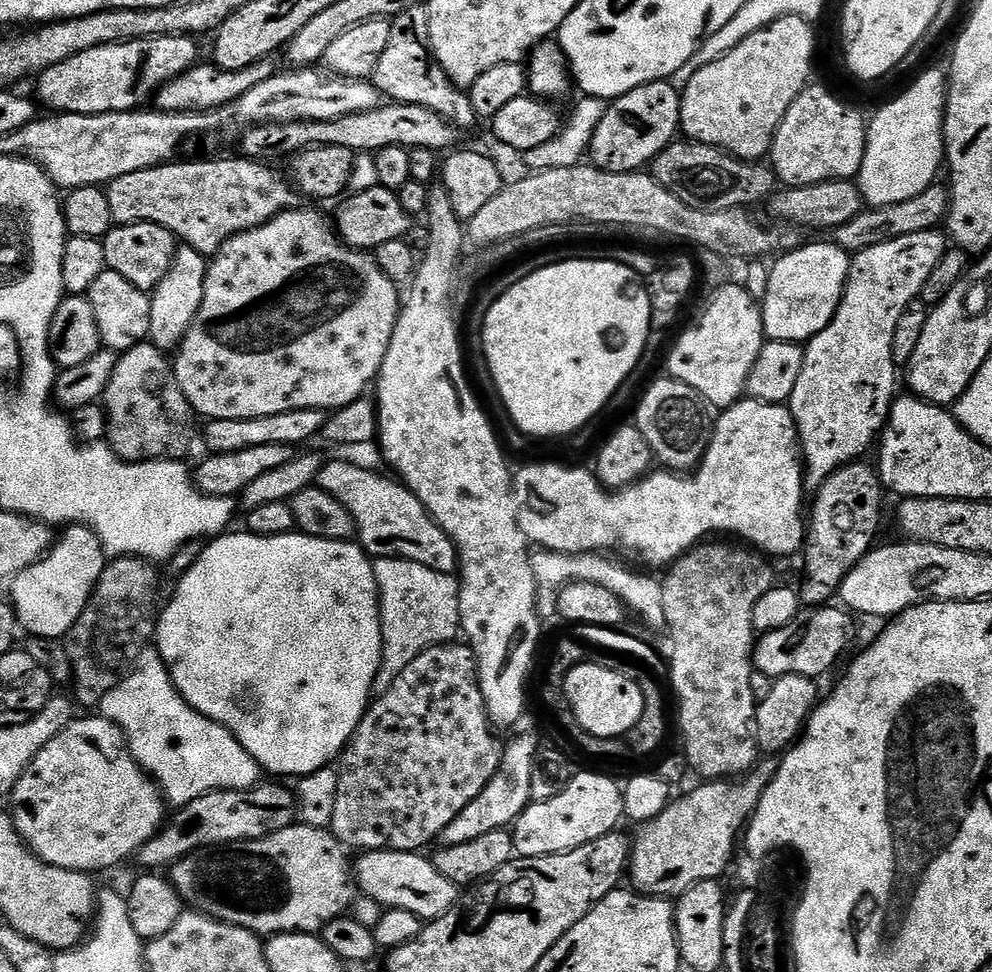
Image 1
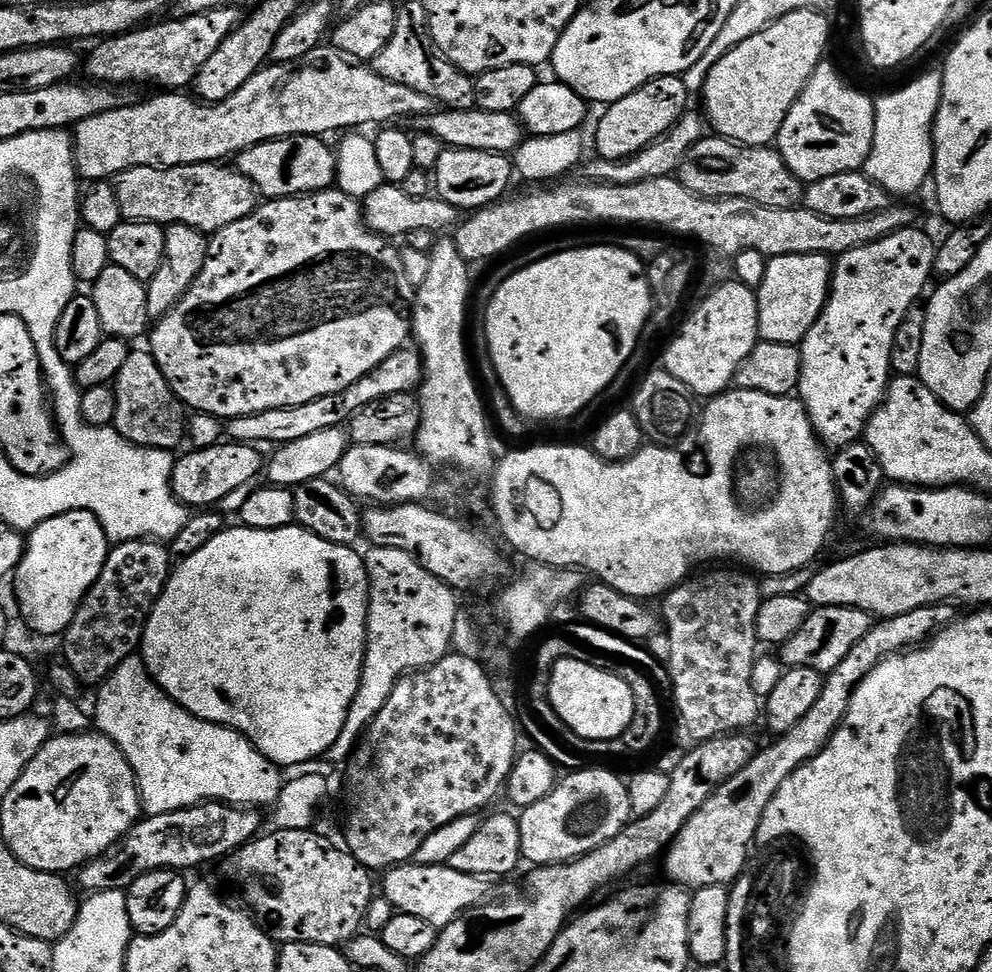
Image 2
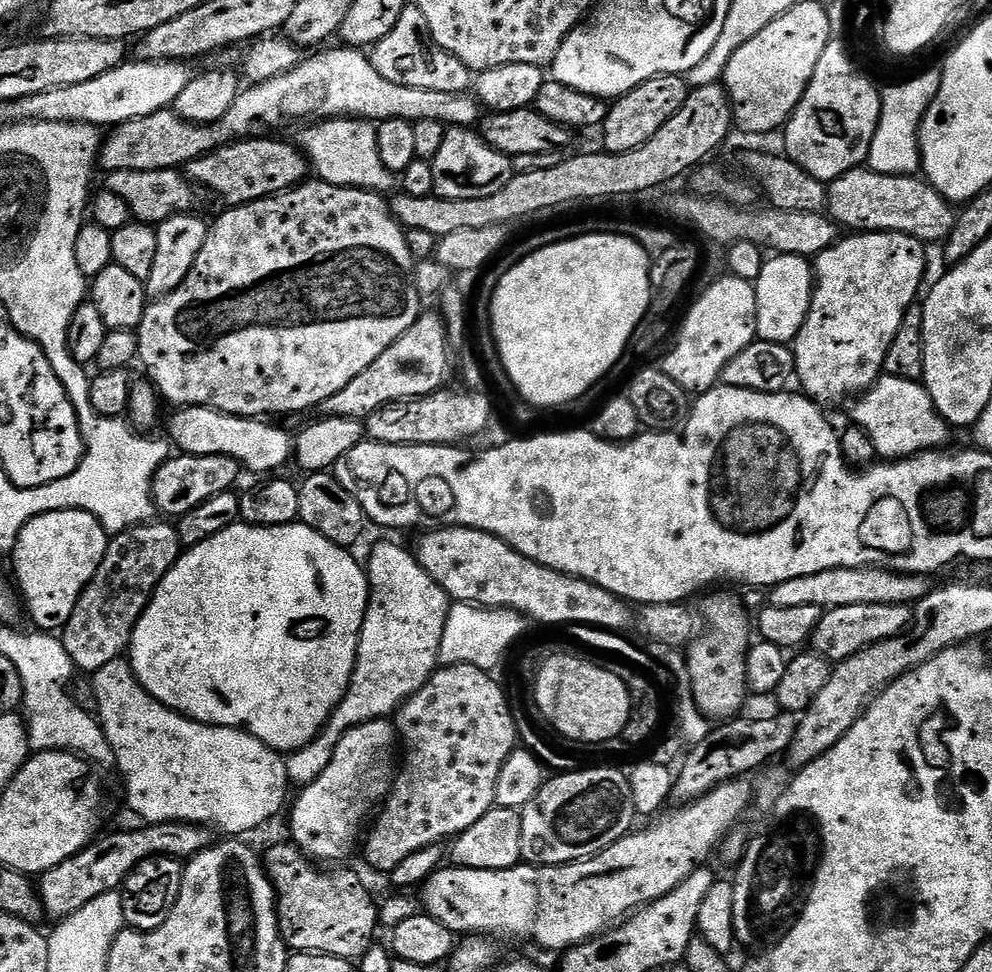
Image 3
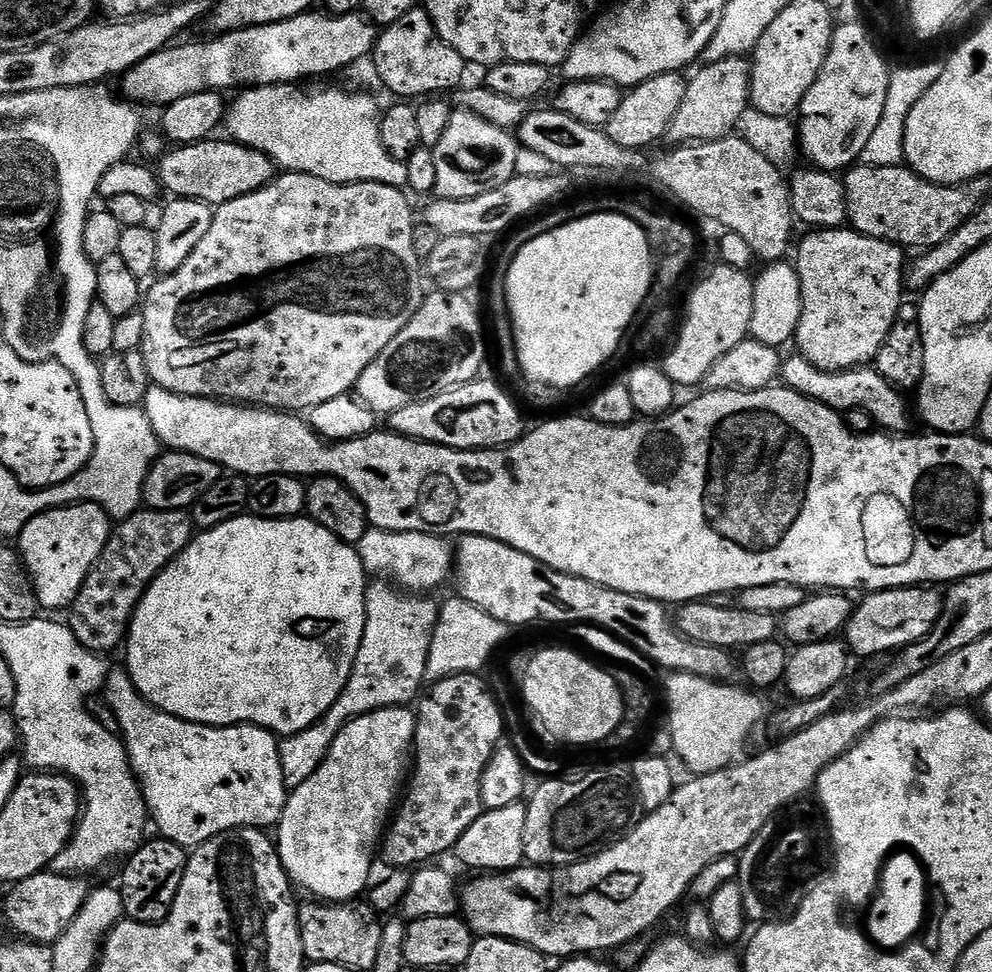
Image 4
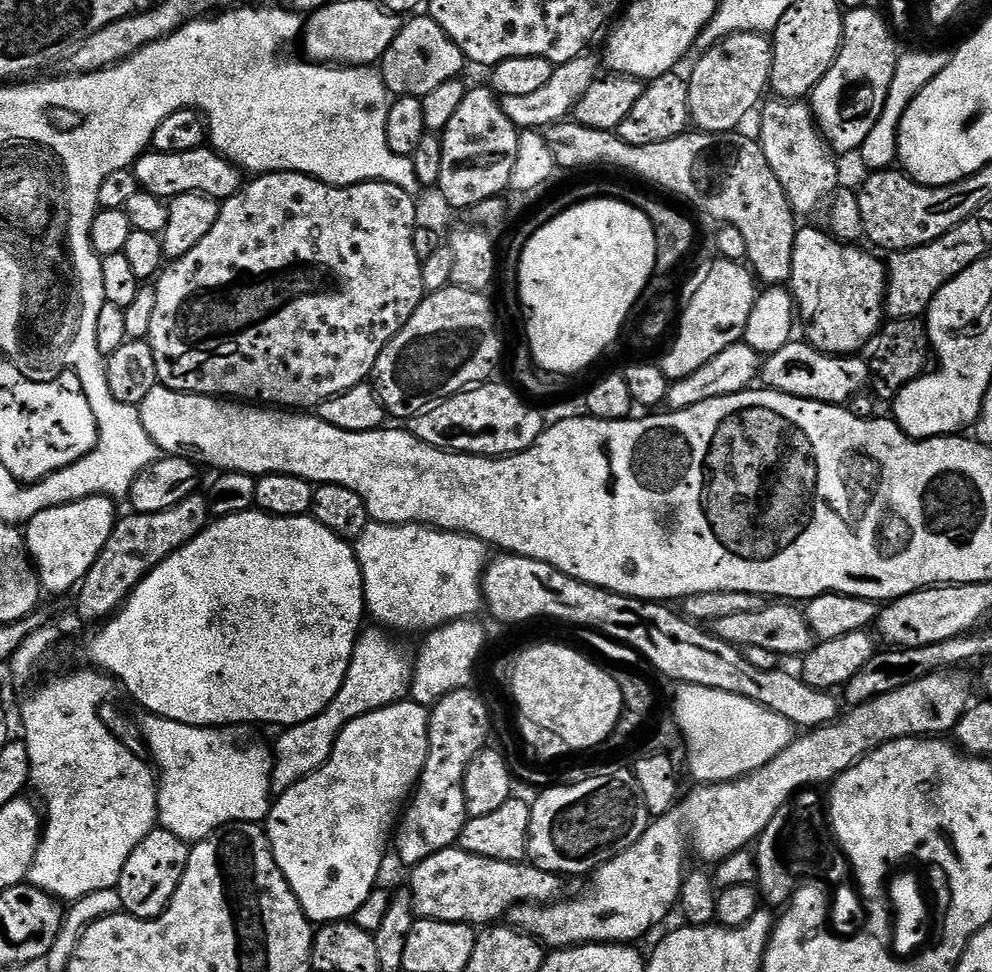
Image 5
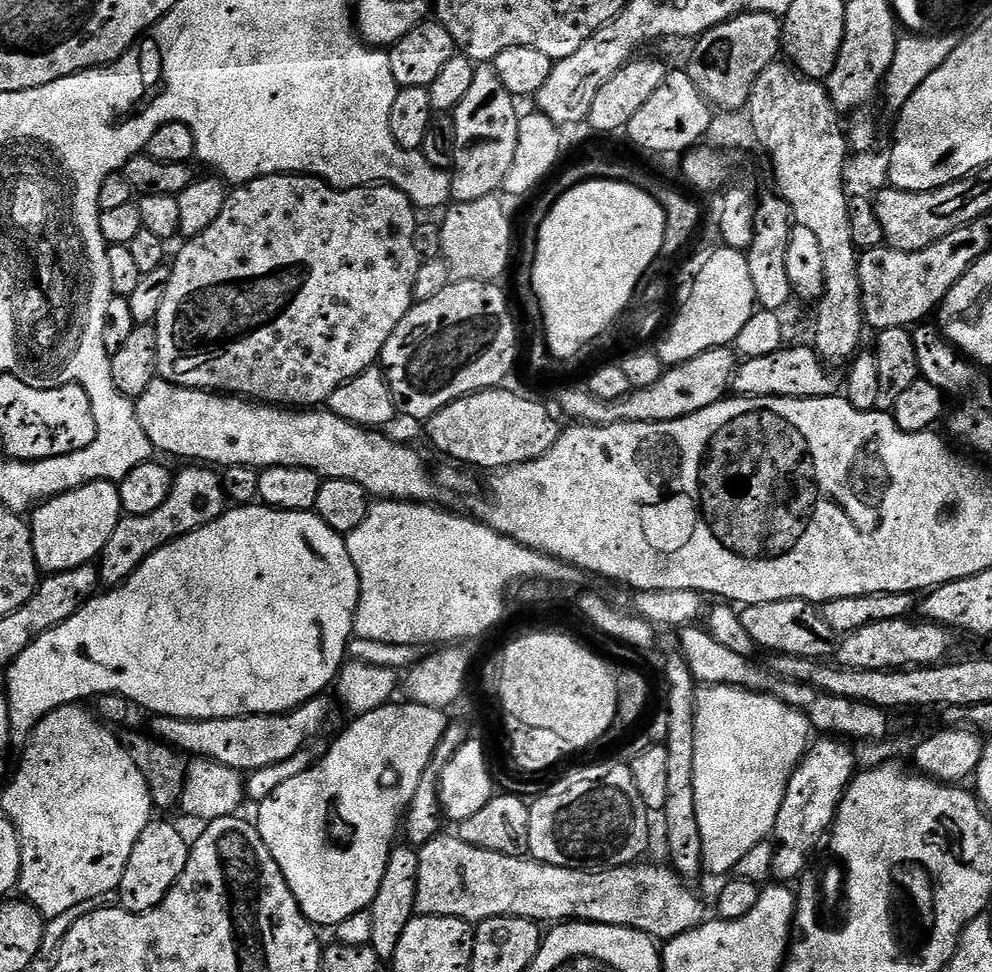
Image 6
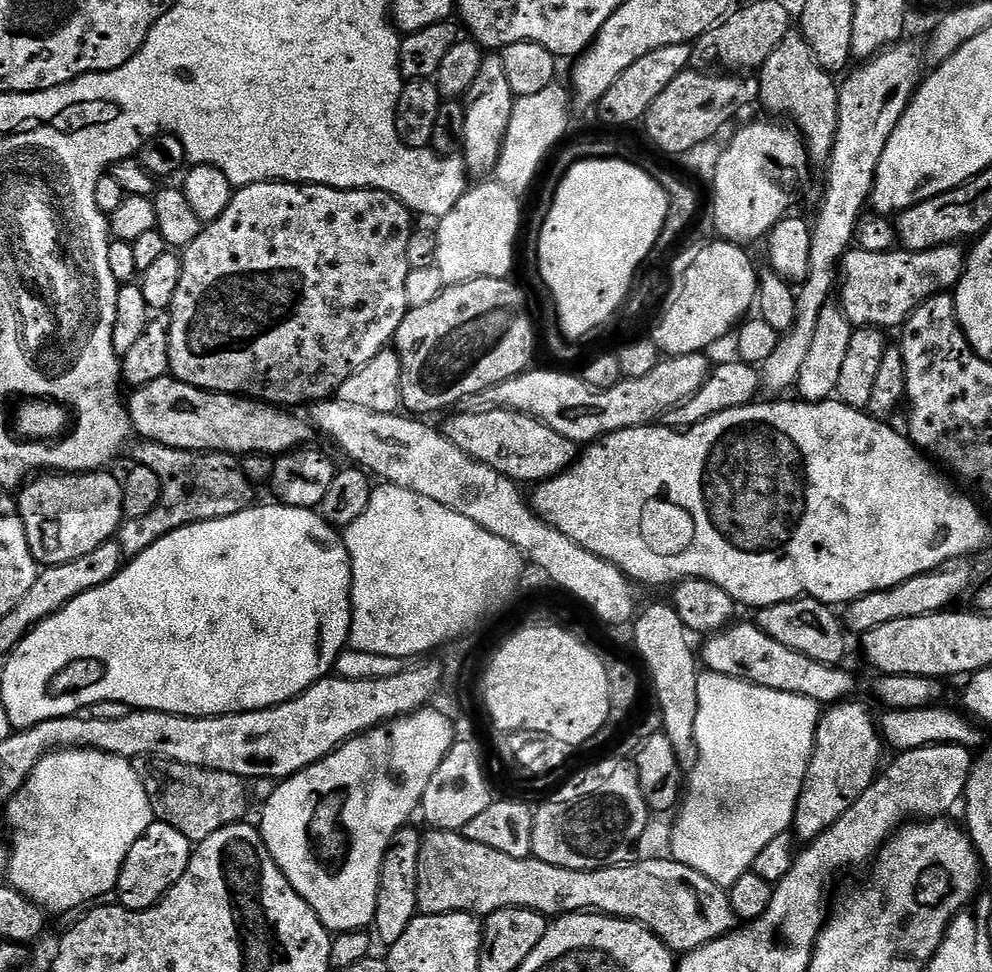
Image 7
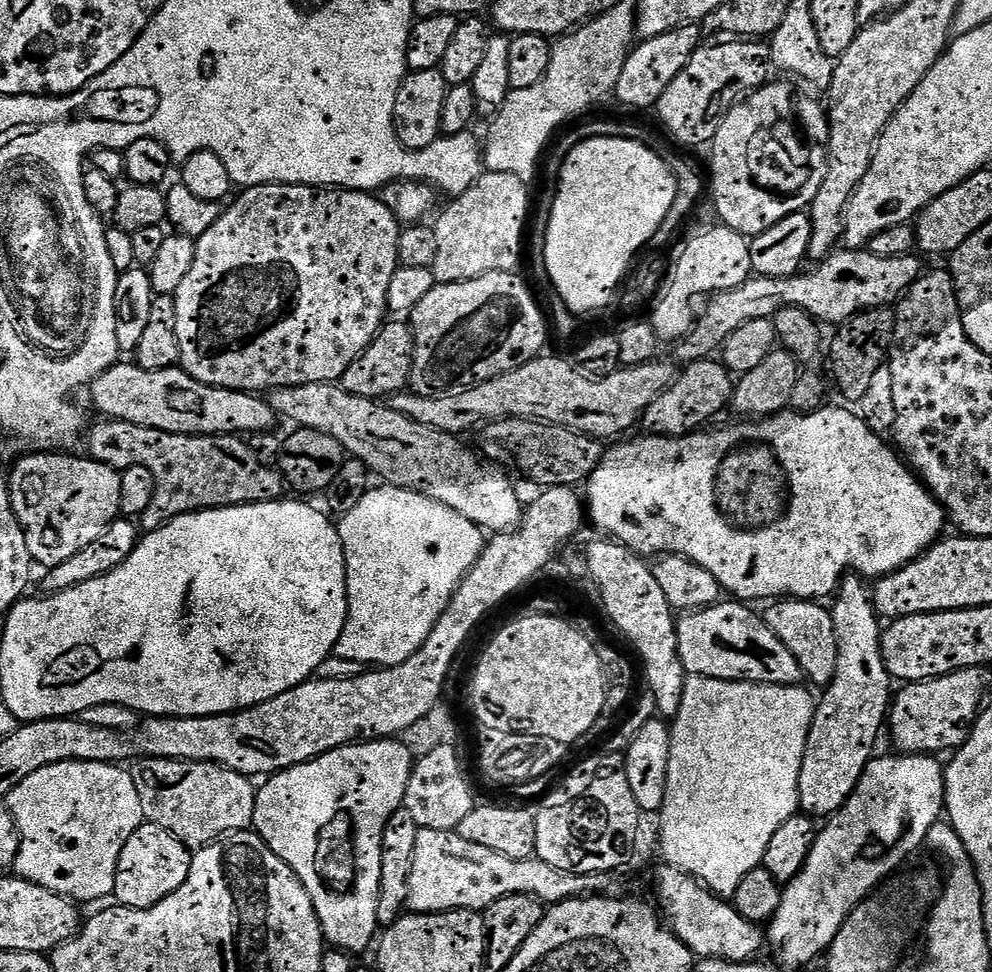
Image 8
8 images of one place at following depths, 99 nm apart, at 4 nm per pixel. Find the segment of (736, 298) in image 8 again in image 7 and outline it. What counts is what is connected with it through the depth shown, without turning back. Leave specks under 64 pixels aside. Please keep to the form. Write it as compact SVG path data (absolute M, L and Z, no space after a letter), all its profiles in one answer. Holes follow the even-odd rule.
M959 243L955 244L943 244L937 248L931 248L930 250L922 250L921 252L910 252L907 250L893 250L890 252L883 252L882 254L870 254L866 250L861 248L853 247L840 262L838 269L838 303L841 308L844 309L846 318L856 328L878 328L881 330L889 330L888 328L899 329L908 320L908 315L919 306L929 296L938 296L947 293L949 290L955 289L956 284L960 281L960 275L964 273L964 266L966 263L966 252L965 249L960 249Z

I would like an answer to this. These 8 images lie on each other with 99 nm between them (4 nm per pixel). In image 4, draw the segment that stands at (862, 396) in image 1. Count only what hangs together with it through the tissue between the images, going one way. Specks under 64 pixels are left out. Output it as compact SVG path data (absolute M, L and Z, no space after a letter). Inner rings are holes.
M851 227L826 228L809 231L809 236L795 249L794 267L802 286L802 318L794 337L799 355L827 372L863 368L875 361L890 326L894 326L906 293L905 249L889 240L863 236Z

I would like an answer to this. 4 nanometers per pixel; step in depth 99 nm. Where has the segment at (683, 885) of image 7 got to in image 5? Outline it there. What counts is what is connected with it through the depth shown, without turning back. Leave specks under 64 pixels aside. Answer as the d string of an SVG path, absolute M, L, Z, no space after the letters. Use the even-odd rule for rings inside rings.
M458 846L444 848L438 854L430 854L430 858L415 865L411 872L412 909L422 920L488 926L499 921L516 904L547 904L555 901L561 895L561 877L555 872L537 868L531 862L498 862L494 858L482 858L478 854L470 854L466 850L462 850Z

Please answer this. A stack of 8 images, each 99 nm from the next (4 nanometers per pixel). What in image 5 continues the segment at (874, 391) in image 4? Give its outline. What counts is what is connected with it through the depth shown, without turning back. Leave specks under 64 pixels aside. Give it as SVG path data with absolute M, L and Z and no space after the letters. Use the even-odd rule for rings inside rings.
M790 342L782 350L767 353L760 366L759 383L773 392L790 394L803 400L823 404L847 405L854 396L859 396L869 387L868 362L863 355L832 356L820 352L807 342Z

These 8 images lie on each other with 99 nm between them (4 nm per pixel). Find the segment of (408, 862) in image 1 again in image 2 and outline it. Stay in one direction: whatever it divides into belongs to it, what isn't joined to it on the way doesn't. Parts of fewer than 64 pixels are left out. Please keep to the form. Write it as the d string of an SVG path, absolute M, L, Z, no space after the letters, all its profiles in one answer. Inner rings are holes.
M409 862L389 868L383 873L384 896L393 904L397 913L414 914L426 918L437 930L445 928L454 918L468 912L478 904L485 903L485 881L479 876L462 874L447 864L417 864Z

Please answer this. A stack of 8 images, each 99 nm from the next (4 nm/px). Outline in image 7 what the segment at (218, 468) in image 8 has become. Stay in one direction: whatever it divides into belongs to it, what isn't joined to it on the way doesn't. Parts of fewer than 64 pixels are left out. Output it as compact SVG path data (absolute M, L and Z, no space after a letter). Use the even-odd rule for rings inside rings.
M141 439L132 456L137 465L147 466L158 474L162 482L162 494L158 506L146 514L146 518L125 519L114 539L122 546L122 554L131 558L150 550L154 542L166 538L187 524L210 522L218 518L244 512L257 503L257 485L246 478L240 465L241 457L230 452L191 452L178 450L152 440Z

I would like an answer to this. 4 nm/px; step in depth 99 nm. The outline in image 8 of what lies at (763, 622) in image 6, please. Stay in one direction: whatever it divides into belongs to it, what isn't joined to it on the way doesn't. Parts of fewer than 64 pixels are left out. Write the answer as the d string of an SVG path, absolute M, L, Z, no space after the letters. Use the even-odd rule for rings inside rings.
M780 598L769 603L762 615L770 630L778 634L782 646L798 658L798 666L802 666L805 677L819 686L827 686L832 683L838 670L838 638L835 637L831 611L822 605L814 600Z

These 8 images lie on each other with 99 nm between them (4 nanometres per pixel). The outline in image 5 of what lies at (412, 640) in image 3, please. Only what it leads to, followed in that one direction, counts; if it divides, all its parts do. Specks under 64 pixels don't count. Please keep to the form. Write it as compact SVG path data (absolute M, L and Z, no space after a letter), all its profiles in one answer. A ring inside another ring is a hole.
M365 627L357 635L354 654L350 658L350 666L346 670L346 678L342 682L342 690L338 690L338 694L334 694L330 706L326 706L326 710L322 710L322 714L318 714L314 718L310 718L301 724L295 724L292 728L285 728L279 733L281 736L276 740L276 752L274 748L274 759L272 761L273 793L279 794L290 790L290 786L294 786L300 780L305 780L310 774L317 772L330 758L330 754L336 745L336 740L340 737L340 732L350 722L354 722L354 718L362 718L366 714L377 712L386 706L399 704L400 701L409 699L413 672L413 657L410 654L408 657L407 650L402 645L395 644L388 637L391 635L383 627L371 627Z

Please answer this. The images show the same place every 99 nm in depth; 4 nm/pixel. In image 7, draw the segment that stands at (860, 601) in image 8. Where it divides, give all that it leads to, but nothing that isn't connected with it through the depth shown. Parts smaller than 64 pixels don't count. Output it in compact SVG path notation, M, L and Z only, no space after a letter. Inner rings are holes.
M852 703L831 705L821 715L816 727L816 741L792 819L797 841L817 840L830 826L834 826L834 822L838 822L838 818L846 810L850 810L854 802L858 802L858 798L872 785L881 771L882 741L877 721L868 713L866 705Z

